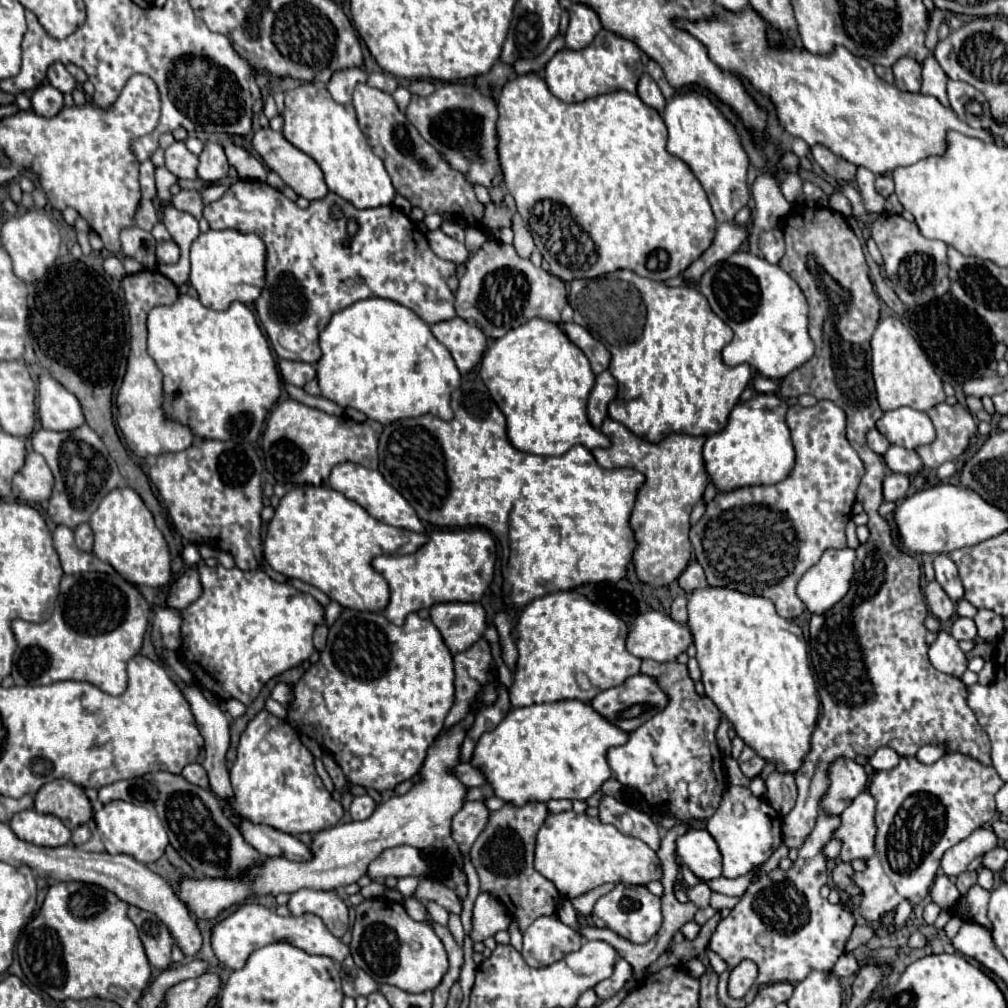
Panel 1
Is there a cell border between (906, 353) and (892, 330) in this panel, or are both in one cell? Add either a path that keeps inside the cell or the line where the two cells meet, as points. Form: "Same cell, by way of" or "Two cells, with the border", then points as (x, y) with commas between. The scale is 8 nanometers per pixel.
Same cell, by way of (896, 345)

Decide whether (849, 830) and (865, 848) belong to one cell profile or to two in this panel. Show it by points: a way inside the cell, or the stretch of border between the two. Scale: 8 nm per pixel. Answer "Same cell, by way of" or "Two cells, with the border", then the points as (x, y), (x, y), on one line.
Same cell, by way of (865, 840)

